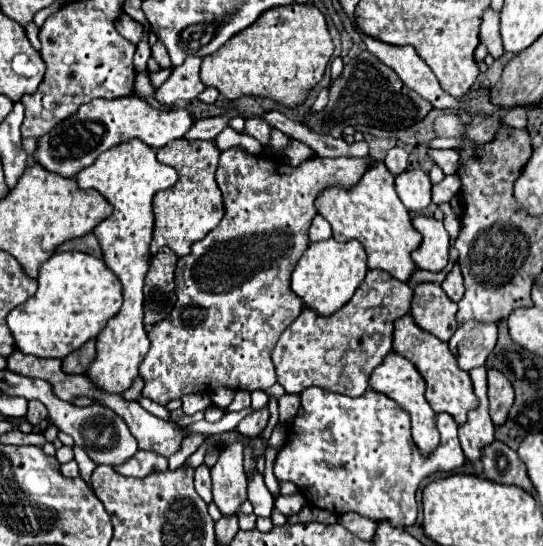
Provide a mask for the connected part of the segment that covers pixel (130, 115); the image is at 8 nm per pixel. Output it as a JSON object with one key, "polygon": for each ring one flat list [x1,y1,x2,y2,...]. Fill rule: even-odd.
{"polygon":[[137,94,113,100,95,98,93,102,81,106,73,118,67,118,65,122,57,124,49,134,39,138,37,140,39,148,33,160,51,172,73,178,79,170,93,164,101,152,109,150,115,144,139,138,151,148,161,148,171,140,183,138,183,134,189,132,191,126,193,126,193,114,187,108,157,110]]}

